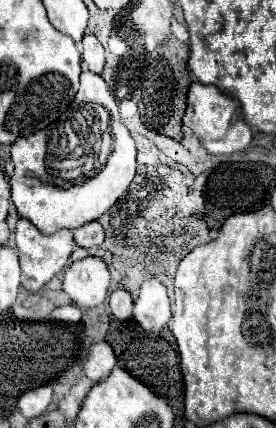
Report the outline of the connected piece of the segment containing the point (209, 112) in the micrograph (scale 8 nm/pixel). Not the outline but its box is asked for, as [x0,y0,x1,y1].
[183,82,251,154]

